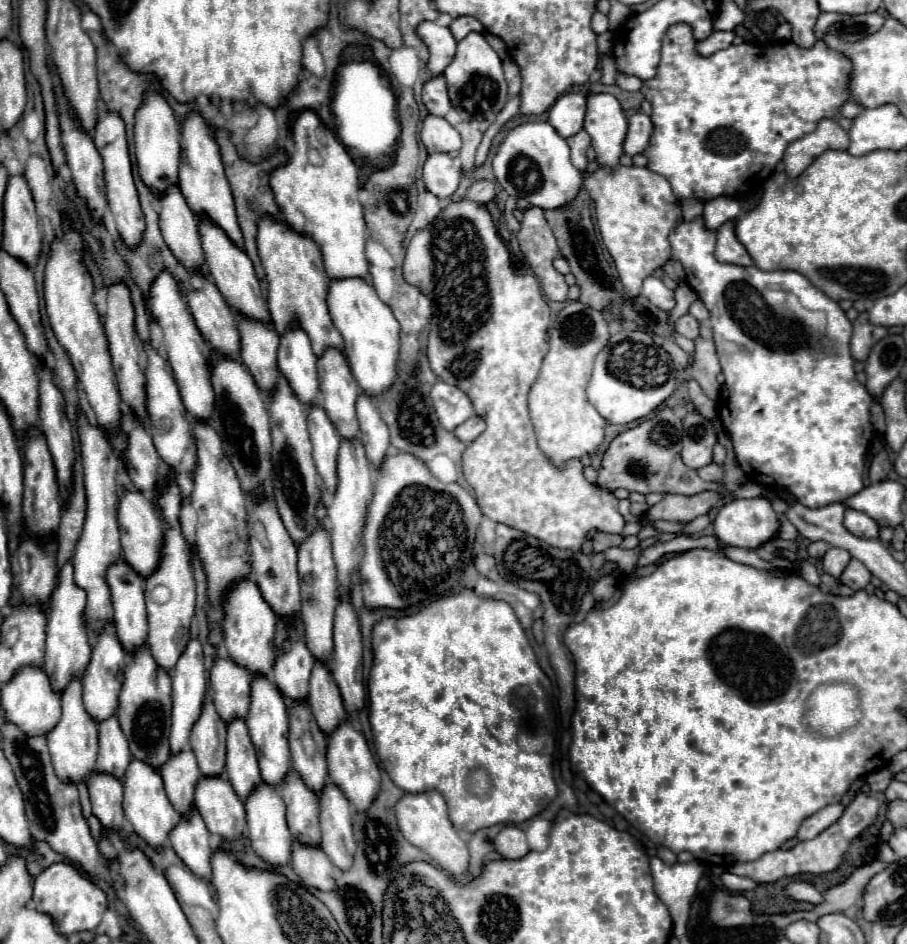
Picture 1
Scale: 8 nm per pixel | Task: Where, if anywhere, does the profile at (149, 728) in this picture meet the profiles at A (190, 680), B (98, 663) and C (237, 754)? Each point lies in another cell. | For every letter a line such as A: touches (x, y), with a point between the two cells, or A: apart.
A: touches (170, 714)
B: touches (120, 687)
C: apart

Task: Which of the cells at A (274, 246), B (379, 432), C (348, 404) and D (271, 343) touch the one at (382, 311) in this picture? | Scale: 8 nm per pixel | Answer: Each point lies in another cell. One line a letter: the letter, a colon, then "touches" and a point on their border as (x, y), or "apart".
A: touches (333, 321)
B: touches (366, 393)
C: touches (352, 374)
D: apart

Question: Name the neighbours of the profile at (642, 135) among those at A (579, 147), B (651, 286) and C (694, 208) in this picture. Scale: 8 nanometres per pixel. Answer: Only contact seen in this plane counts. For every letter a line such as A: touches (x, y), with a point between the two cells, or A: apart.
A: apart
B: apart
C: apart

